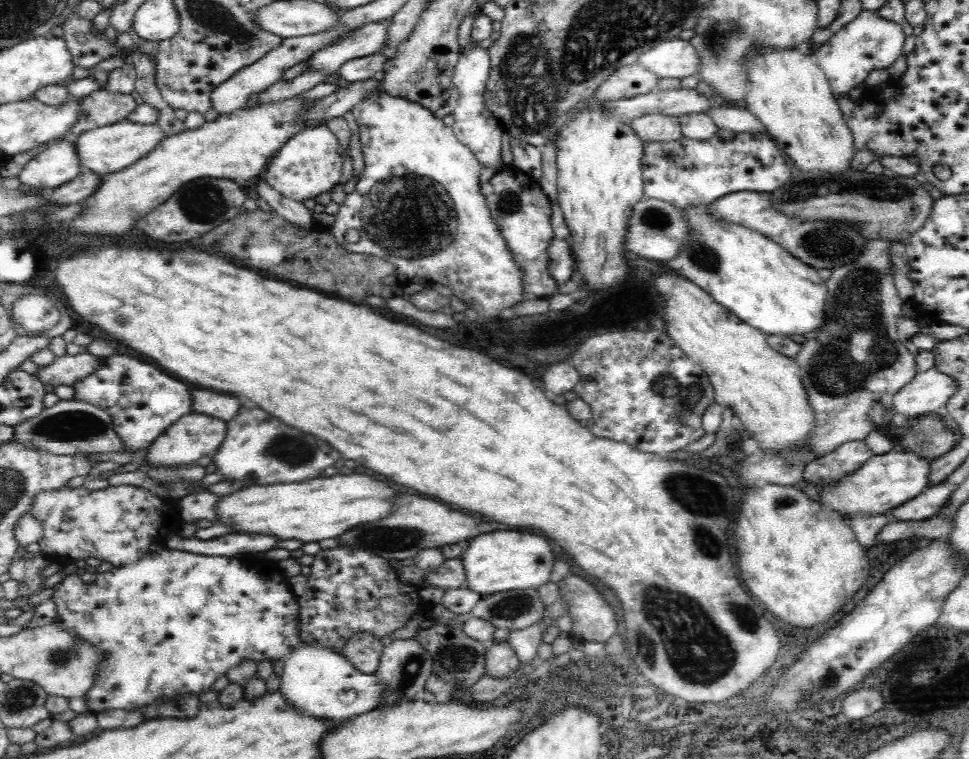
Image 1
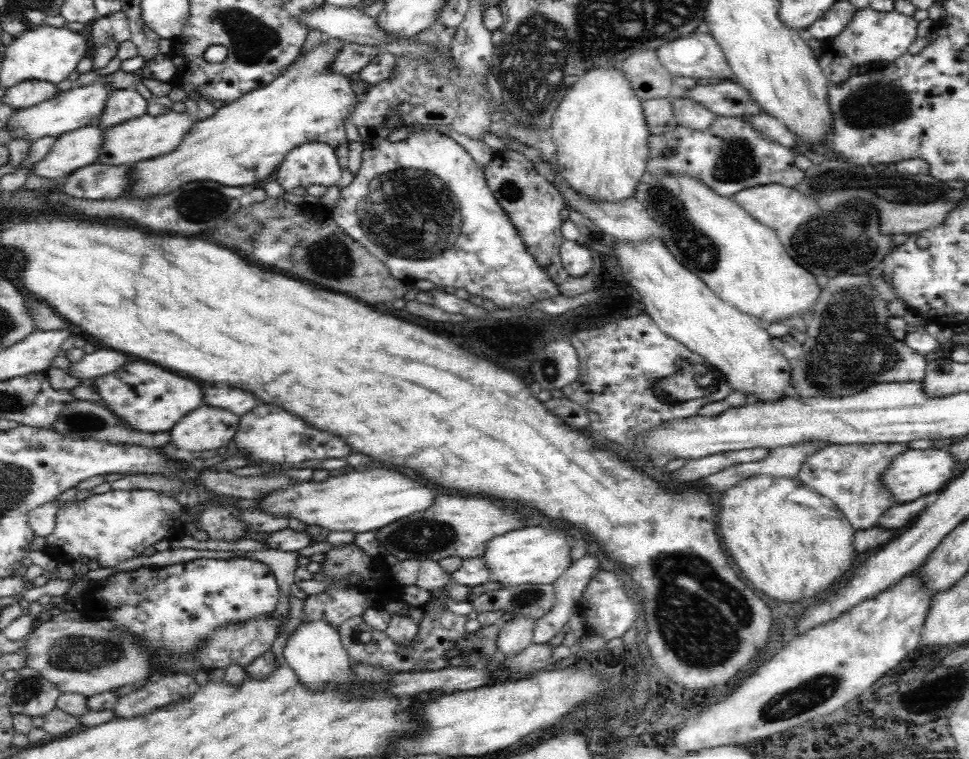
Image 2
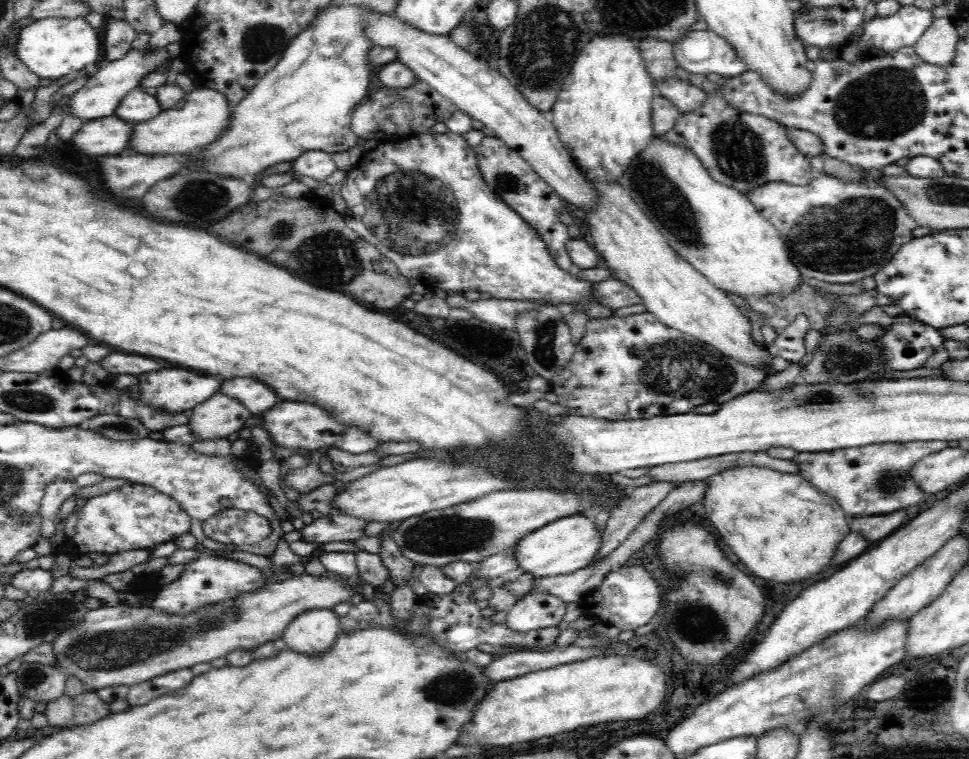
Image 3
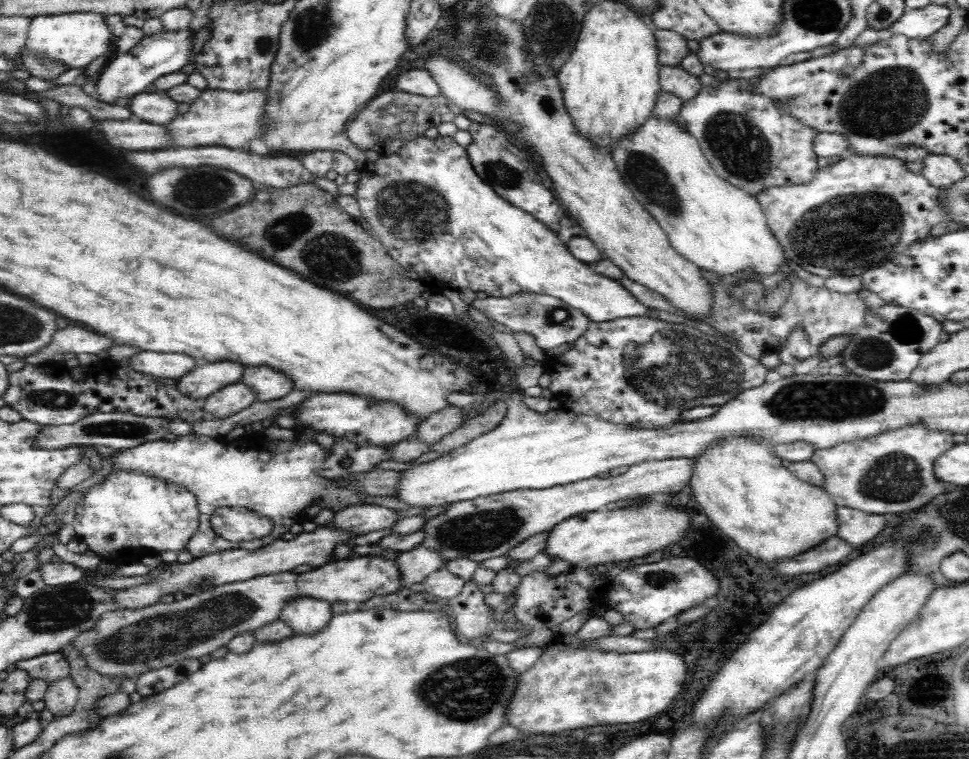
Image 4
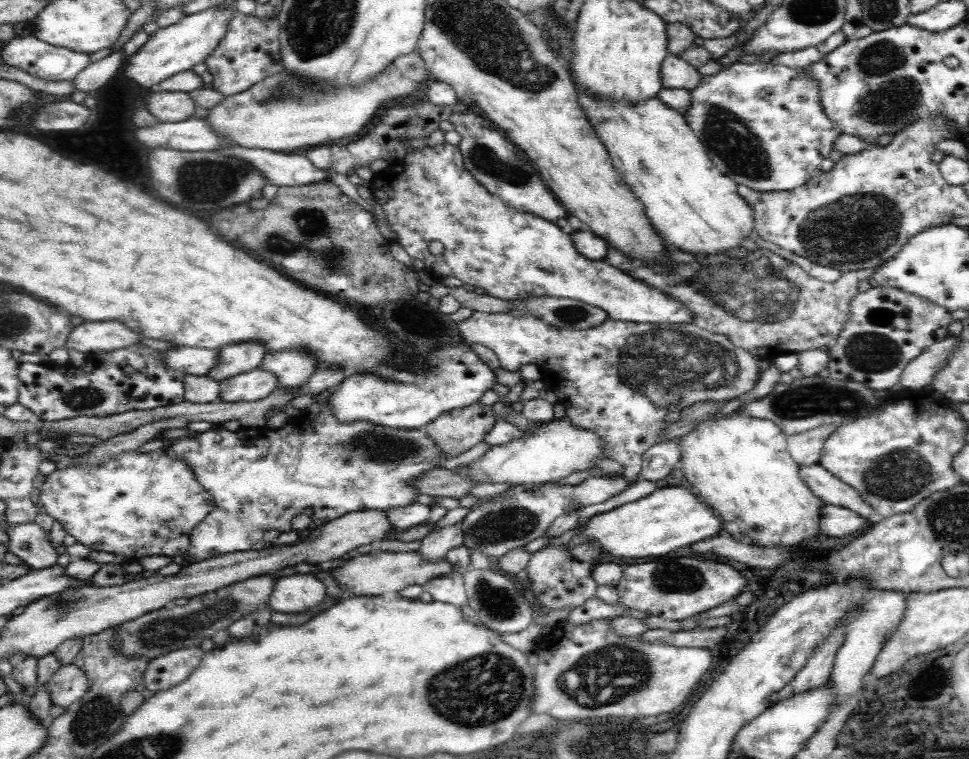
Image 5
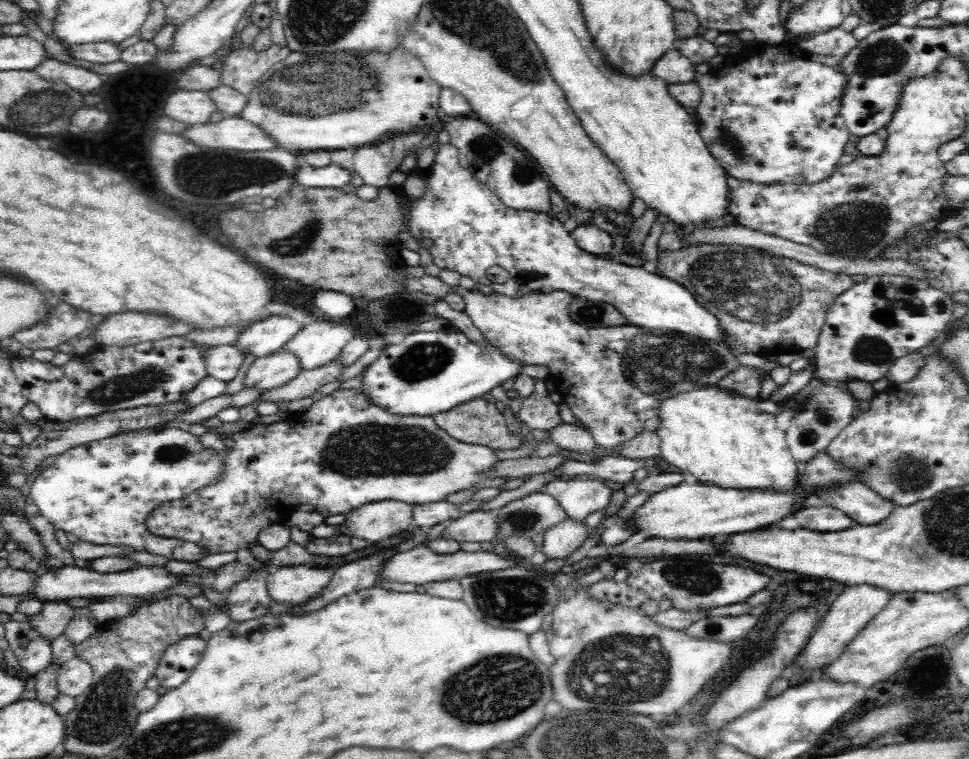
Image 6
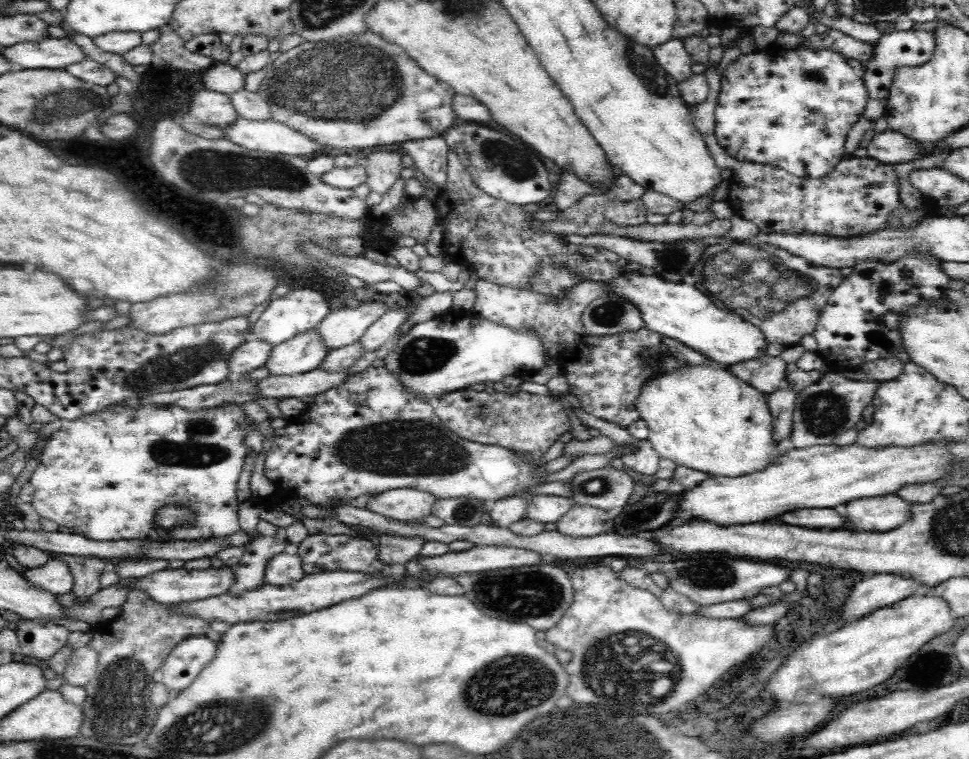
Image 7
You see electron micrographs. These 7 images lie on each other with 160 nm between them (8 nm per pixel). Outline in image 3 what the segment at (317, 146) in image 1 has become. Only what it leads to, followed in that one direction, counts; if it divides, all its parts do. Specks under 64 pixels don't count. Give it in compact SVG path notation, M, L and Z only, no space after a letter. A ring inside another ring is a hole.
M308 149L303 156L292 161L290 173L296 177L312 178L322 185L337 170L330 153Z

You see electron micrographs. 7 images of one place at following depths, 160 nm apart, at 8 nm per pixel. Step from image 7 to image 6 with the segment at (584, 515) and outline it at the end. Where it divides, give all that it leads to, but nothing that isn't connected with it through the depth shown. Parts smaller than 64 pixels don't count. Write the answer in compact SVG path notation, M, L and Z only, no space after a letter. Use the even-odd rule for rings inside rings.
M565 519L552 528L547 528L543 532L542 552L546 560L563 559L574 550L582 546L586 540L589 529L582 525L582 521Z

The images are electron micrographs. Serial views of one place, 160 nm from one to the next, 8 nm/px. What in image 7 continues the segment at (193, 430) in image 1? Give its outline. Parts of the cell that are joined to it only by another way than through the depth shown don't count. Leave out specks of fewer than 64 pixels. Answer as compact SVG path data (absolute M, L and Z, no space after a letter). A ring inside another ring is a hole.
M306 331L282 344L272 347L264 369L272 376L292 376L318 368L326 349L316 331Z

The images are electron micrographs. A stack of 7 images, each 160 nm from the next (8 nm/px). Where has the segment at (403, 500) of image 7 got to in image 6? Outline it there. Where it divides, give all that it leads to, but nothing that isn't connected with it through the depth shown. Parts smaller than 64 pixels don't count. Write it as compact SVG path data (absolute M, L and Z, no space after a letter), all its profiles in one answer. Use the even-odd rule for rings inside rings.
M385 500L366 503L345 515L344 522L336 526L337 532L335 535L344 535L348 538L362 538L369 545L372 545L381 542L383 538L396 535L398 532L402 532L402 530L407 530L410 523L412 523L413 510L414 505L403 501Z

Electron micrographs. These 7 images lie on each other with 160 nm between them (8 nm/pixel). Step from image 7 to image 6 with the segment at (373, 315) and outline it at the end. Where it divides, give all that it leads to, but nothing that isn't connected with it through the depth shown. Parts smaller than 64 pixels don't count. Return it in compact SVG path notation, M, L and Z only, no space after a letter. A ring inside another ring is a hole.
M316 320L312 324L301 327L294 336L282 344L282 351L296 355L300 363L300 371L314 370L332 362L342 346L354 337L354 328L346 324L332 324L332 320Z

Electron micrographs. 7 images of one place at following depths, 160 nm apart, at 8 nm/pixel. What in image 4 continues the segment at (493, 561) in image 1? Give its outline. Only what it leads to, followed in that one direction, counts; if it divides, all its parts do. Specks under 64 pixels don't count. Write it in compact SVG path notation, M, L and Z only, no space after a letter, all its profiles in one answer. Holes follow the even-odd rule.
M652 502L644 508L632 510L608 511L602 508L594 512L582 512L555 524L547 532L544 548L540 552L550 557L553 562L564 560L572 568L615 563L616 560L620 562L640 558L668 544L674 544L686 534L688 528L690 516L670 504Z

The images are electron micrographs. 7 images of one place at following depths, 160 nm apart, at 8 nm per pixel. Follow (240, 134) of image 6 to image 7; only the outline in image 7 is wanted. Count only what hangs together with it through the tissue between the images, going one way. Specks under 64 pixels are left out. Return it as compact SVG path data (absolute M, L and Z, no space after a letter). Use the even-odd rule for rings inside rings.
M237 117L232 124L222 127L222 133L222 139L261 154L308 158L330 150L272 119L246 120Z

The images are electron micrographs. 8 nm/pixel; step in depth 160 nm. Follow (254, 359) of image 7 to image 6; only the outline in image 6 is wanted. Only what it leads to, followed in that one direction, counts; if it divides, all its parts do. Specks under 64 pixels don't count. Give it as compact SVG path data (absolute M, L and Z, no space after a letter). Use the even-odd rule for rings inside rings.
M221 344L205 347L202 350L202 359L206 365L206 376L210 375L228 383L234 380L244 358L235 345Z

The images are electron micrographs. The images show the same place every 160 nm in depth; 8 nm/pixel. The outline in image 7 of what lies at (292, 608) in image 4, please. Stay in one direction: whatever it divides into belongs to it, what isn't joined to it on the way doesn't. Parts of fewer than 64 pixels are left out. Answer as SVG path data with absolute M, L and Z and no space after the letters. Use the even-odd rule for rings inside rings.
M294 550L277 553L268 561L264 571L264 585L289 585L306 575L300 555Z

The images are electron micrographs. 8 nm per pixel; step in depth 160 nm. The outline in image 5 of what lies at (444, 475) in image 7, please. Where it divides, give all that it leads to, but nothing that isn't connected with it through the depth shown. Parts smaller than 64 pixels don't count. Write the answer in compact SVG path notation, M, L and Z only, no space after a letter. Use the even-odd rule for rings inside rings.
M322 408L319 416L316 420L310 420L310 418L304 418L304 412L302 412L302 418L295 418L286 423L286 426L282 427L282 430L278 432L270 432L270 430L260 430L260 427L246 427L246 430L239 430L231 432L224 430L224 427L220 425L220 430L207 430L207 432L189 435L177 435L175 440L172 440L172 444L166 447L162 447L162 451L171 453L172 456L179 456L187 464L190 465L191 471L194 473L196 480L203 486L206 492L209 492L214 497L216 503L215 508L196 525L190 534L190 543L188 544L187 551L184 552L183 558L187 564L192 562L200 562L200 560L206 560L206 558L212 558L216 555L227 555L230 552L238 551L256 551L264 550L272 545L277 544L277 538L282 532L290 532L291 521L294 520L298 514L306 513L306 506L310 506L309 519L316 525L323 525L331 520L339 519L340 516L344 516L349 512L362 512L365 509L379 509L386 510L388 508L396 508L400 506L408 506L414 502L414 498L418 496L418 491L412 489L410 480L416 478L420 472L426 472L430 468L436 468L436 462L446 458L447 456L442 454L442 449L435 445L435 442L424 432L423 429L408 429L401 428L388 428L384 425L375 425L366 421L355 422L341 422L329 408Z

